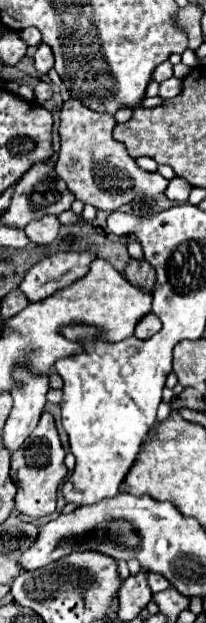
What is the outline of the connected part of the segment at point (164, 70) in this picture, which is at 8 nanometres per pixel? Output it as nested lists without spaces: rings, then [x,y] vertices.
[[[169,61],[157,65],[157,69],[153,71],[153,81],[157,81],[157,83],[161,83],[161,81],[165,81],[169,77],[173,77],[173,65]]]

